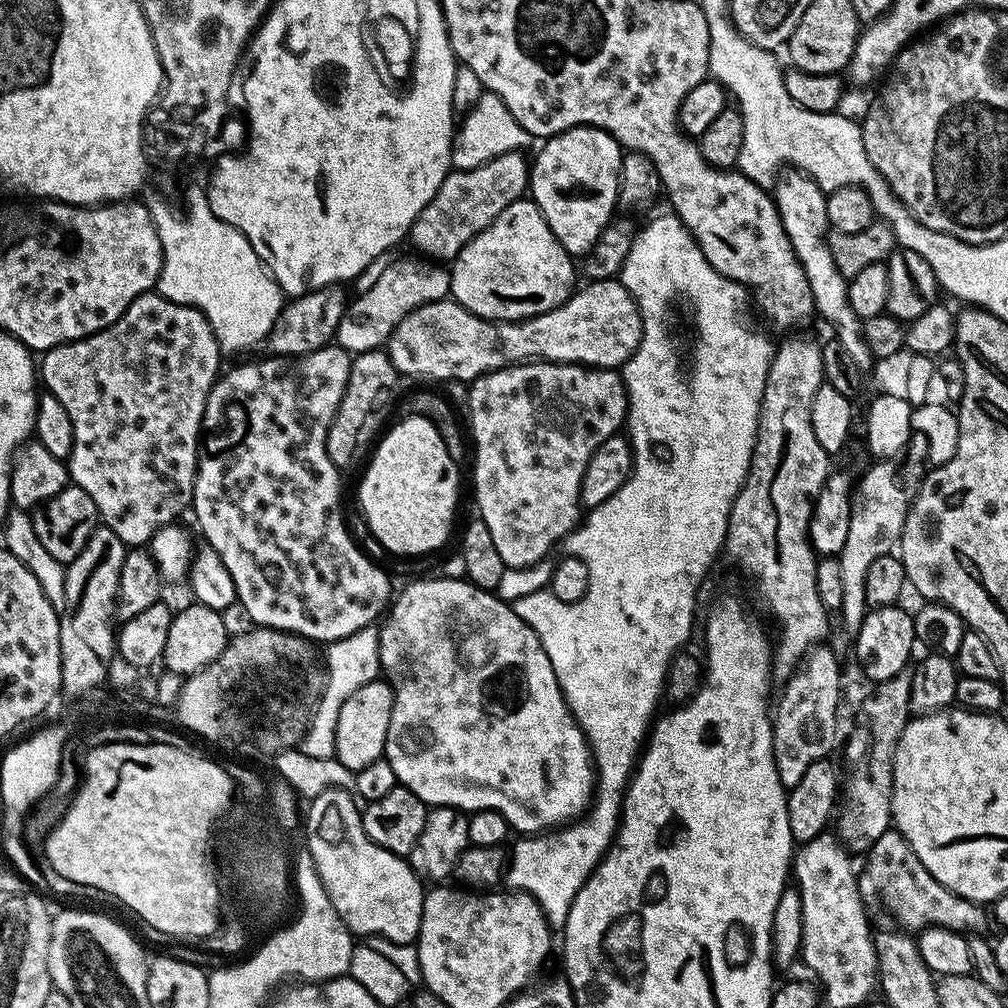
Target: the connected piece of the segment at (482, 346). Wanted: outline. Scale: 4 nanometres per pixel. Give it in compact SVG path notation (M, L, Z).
M619 279L593 280L585 285L554 310L519 322L483 320L451 298L430 302L398 322L386 351L397 373L429 376L432 380L471 382L487 372L537 360L619 369L640 344L642 322L638 306Z

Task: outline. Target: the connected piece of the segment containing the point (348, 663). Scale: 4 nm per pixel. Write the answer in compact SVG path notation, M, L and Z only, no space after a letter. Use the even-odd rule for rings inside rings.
M369 626L350 634L341 640L331 641L328 648L328 668L326 664L326 675L322 680L322 687L318 692L318 699L314 704L314 711L311 713L308 722L308 731L304 733L298 748L310 755L312 758L330 759L336 754L336 731L338 730L338 714L342 714L342 706L358 686L366 686L366 682L377 679L381 675L380 655L378 654L378 642L380 641L379 631L375 627Z

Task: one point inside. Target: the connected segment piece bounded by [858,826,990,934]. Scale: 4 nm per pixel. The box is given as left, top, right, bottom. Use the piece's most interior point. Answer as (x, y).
(893, 875)

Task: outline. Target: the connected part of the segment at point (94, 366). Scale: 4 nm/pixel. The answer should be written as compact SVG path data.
M153 290L143 292L109 328L104 328L93 336L50 348L43 353L41 360L44 361L39 361L38 376L43 387L52 392L58 398L58 402L62 402L62 406L66 406L66 414L70 414L70 422L74 422L72 453L66 461L71 483L81 487L87 494L90 494L91 498L94 498L94 504L99 510L103 525L114 530L127 547L147 545L158 529L168 523L173 523L178 518L176 516L192 503L192 491L196 481L196 458L202 439L202 425L206 420L208 396L222 372L220 356L222 357L220 343L217 342L216 335L212 332L210 322L198 309L188 304L170 302L165 296L160 295L159 291Z

